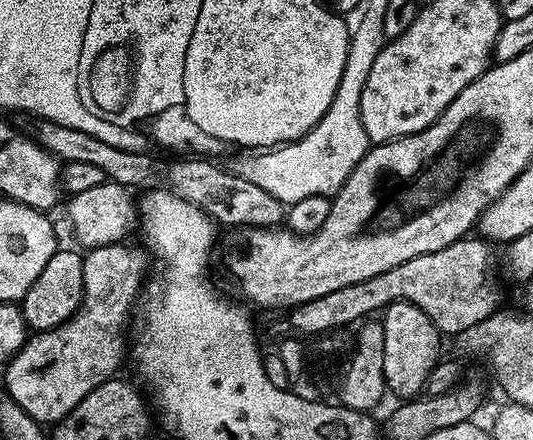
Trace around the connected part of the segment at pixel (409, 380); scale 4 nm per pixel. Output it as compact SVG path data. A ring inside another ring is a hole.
M390 303L382 312L381 322L385 333L387 391L390 394L400 395L398 398L403 401L414 399L426 388L429 373L434 369L436 363L440 362L439 339L441 340L441 332L433 325L433 321L429 321L429 317L425 317L425 313L421 313L421 309L417 309L417 305L412 303Z

